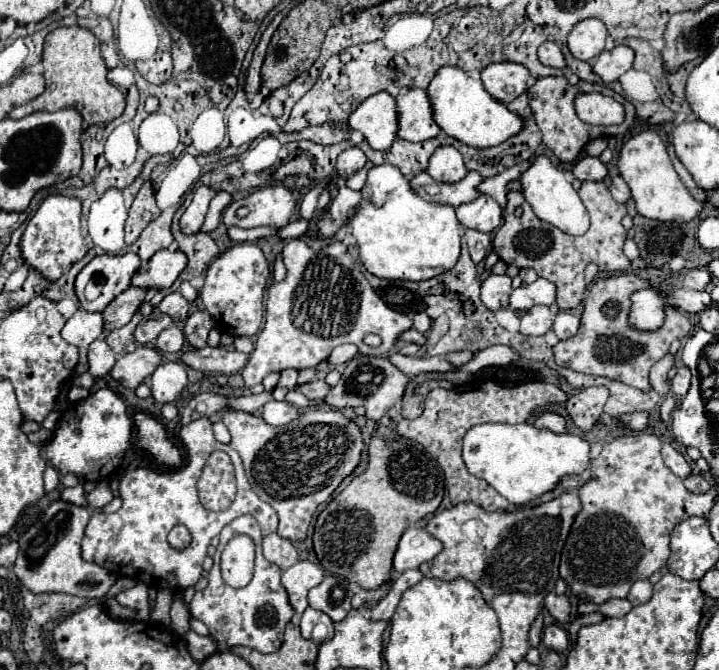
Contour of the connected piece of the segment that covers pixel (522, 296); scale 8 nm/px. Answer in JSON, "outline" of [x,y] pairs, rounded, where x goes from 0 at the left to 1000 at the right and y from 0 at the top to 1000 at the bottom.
{"outline":[[[750,413],[739,425],[725,425],[713,431],[708,446],[708,461],[713,464],[733,464],[741,455],[769,455],[772,452],[772,425],[755,413]]]}

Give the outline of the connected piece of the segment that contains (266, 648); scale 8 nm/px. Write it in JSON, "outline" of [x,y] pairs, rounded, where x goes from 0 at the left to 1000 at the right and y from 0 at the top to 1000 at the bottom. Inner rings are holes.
{"outline":[[[335,769],[327,778],[321,778],[318,784],[313,784],[305,804],[307,807],[302,813],[302,825],[296,828],[299,840],[296,840],[296,849],[291,852],[291,873],[282,882],[274,882],[268,888],[268,894],[263,900],[263,912],[268,921],[274,921],[277,927],[282,927],[291,936],[293,951],[302,957],[305,969],[341,963],[341,966],[357,969],[363,975],[380,975],[391,966],[396,933],[405,927],[405,921],[410,915],[402,906],[402,891],[391,873],[391,849],[366,831],[363,793],[360,793],[355,772],[349,772],[349,769]],[[327,799],[346,799],[357,819],[355,858],[349,864],[349,873],[344,873],[338,879],[324,879],[324,876],[313,873],[307,864],[307,855],[305,855],[305,825],[310,822],[313,810]],[[380,888],[382,888],[382,894],[380,894]],[[305,951],[310,957],[305,957]]]}

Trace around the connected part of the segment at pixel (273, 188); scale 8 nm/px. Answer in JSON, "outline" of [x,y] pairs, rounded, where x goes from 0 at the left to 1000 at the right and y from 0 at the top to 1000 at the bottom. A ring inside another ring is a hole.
{"outline":[[[374,276],[355,282],[349,291],[324,300],[316,306],[310,315],[310,333],[316,339],[338,339],[338,342],[352,342],[352,339],[382,339],[391,342],[405,330],[405,321],[413,315],[413,300],[419,288],[402,285],[394,276]],[[330,309],[346,309],[346,321],[341,327],[330,327],[327,315]]]}

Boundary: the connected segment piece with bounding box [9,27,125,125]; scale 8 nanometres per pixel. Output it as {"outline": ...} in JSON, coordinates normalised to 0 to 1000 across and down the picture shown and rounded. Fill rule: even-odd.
{"outline":[[[82,40],[71,46],[63,55],[60,70],[61,116],[65,118],[63,136],[49,145],[46,151],[21,160],[13,175],[29,178],[49,166],[82,166],[90,160],[110,163],[113,175],[129,187],[129,184],[152,184],[163,178],[174,163],[174,145],[171,139],[149,121],[149,100],[140,85],[138,58],[115,43],[115,40]]]}

